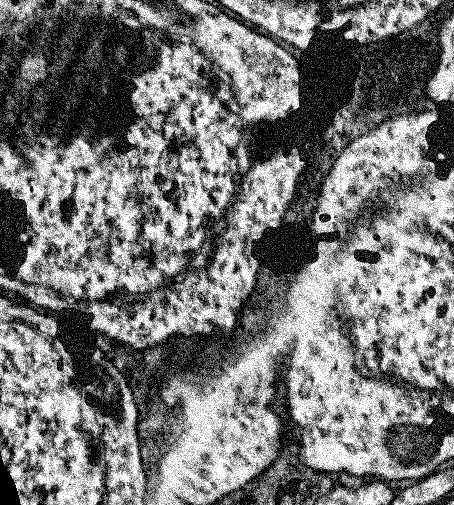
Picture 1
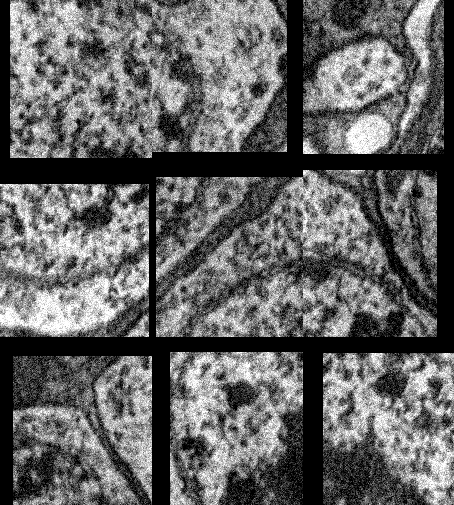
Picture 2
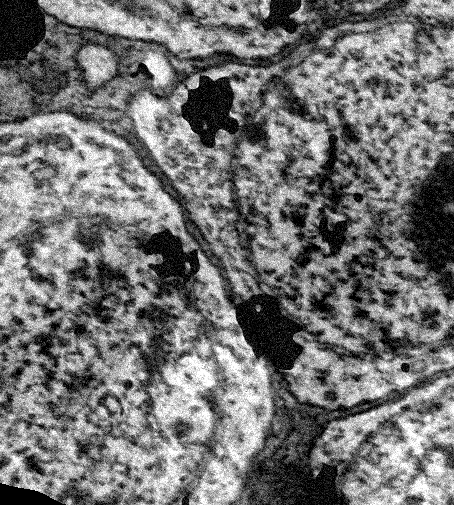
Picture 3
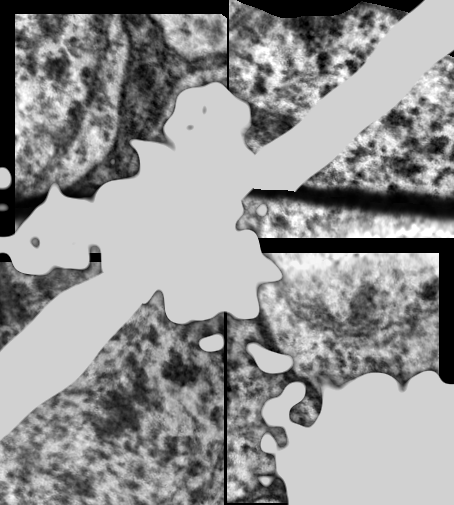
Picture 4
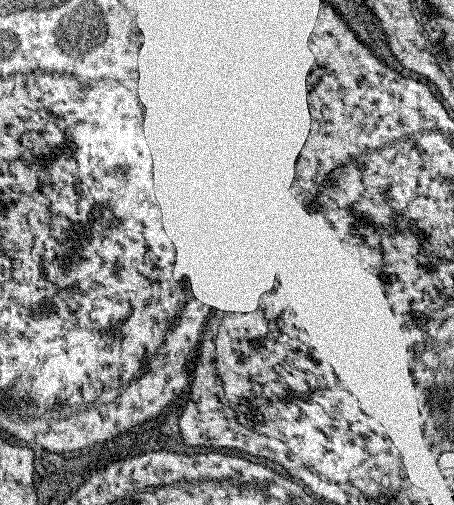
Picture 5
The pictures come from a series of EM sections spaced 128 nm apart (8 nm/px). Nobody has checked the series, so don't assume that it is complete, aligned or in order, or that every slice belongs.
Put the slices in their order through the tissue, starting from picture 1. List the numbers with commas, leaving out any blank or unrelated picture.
1, 2, 3, 4, 5

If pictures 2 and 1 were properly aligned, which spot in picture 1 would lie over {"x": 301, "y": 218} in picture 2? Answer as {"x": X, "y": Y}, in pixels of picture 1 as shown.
{"x": 202, "y": 330}

